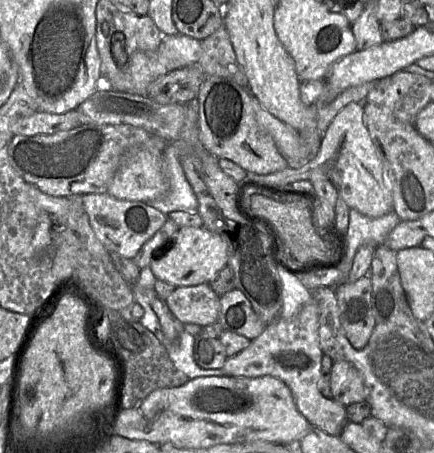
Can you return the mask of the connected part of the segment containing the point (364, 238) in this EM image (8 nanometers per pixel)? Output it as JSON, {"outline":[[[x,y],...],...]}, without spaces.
{"outline":[[[350,209],[349,227],[339,266],[343,276],[347,277],[349,274],[354,257],[360,247],[372,245],[377,248],[400,222],[400,218],[394,210],[373,218],[363,215],[356,209]]]}

